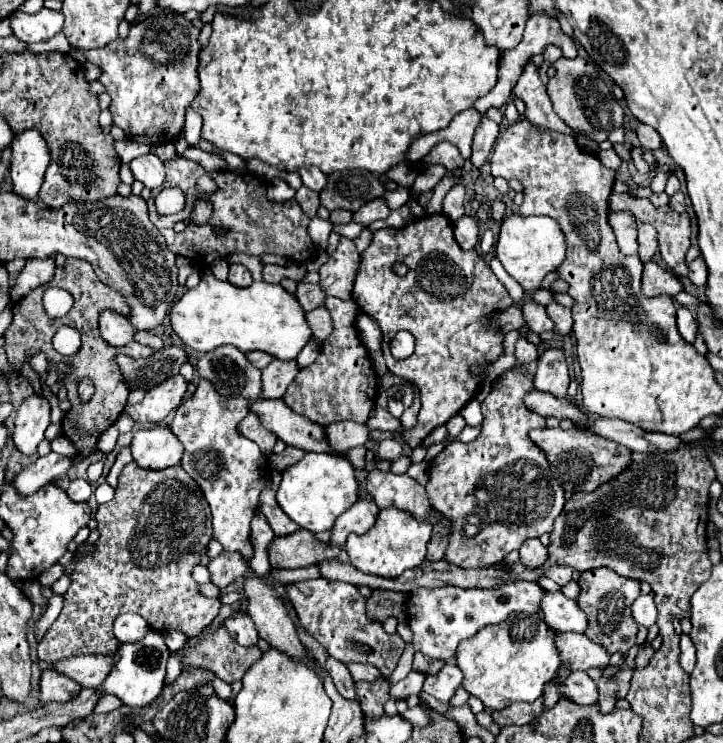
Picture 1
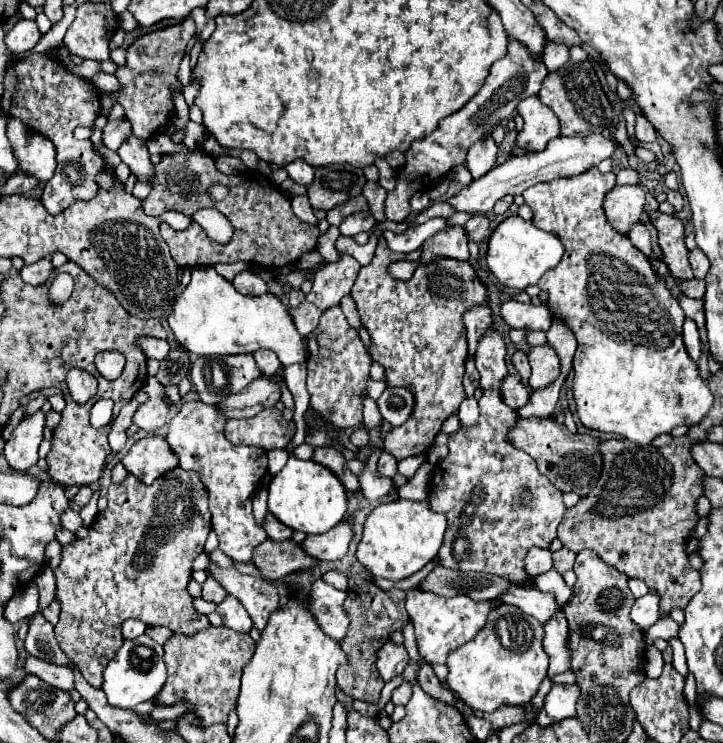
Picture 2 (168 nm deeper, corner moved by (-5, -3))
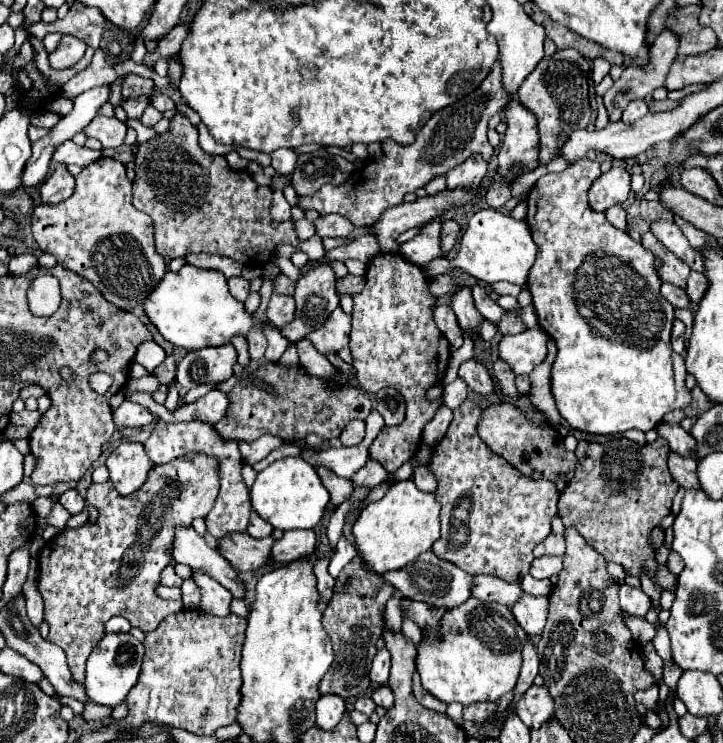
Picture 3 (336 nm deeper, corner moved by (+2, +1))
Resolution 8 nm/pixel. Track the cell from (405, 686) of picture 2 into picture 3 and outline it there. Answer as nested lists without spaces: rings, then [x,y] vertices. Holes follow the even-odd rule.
[[[384,685],[384,687],[376,687],[374,693],[372,693],[372,701],[374,701],[376,705],[384,707],[384,709],[390,709],[394,697],[392,697],[392,691],[388,689],[388,685]]]

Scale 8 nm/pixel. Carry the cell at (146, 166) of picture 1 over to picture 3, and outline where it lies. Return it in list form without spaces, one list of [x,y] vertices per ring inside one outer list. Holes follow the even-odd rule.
[[[96,115],[92,123],[84,129],[86,137],[94,137],[102,143],[102,149],[116,149],[126,137],[126,125],[116,117]]]

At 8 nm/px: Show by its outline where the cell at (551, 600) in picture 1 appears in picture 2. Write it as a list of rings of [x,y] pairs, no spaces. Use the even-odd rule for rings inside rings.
[[[533,587],[515,589],[515,593],[503,593],[499,599],[507,605],[519,607],[523,613],[539,619],[541,623],[547,623],[553,615],[563,613],[563,605],[559,605],[551,593],[543,593]]]

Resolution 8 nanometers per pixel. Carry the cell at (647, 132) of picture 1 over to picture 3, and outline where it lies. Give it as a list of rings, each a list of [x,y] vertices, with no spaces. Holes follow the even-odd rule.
[[[634,99],[626,105],[626,109],[622,111],[622,121],[624,123],[632,123],[636,121],[638,117],[644,117],[648,113],[648,105],[644,99]]]

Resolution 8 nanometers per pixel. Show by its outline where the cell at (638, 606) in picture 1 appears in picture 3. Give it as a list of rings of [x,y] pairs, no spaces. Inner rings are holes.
[[[622,583],[620,585],[620,607],[626,613],[644,617],[650,609],[650,597],[640,587],[630,587],[630,585]]]

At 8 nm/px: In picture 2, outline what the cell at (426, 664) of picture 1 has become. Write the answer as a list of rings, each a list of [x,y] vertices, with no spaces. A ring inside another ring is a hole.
[[[421,661],[421,665],[419,665],[419,671],[417,671],[417,683],[419,683],[421,689],[427,691],[431,697],[443,699],[443,703],[449,703],[449,705],[455,703],[455,695],[453,695],[449,689],[445,689],[445,687],[441,685],[441,681],[437,679],[433,667],[431,667],[429,663],[425,663],[425,661]]]

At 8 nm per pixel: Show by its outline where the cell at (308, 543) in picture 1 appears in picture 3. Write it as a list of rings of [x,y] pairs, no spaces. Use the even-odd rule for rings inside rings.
[[[228,533],[218,541],[218,551],[236,571],[256,571],[270,563],[272,543],[272,537],[252,539],[246,533]]]

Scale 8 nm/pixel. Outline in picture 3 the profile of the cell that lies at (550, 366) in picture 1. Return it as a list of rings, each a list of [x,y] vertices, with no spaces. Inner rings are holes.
[[[540,327],[526,329],[520,335],[504,335],[498,343],[498,357],[510,365],[516,375],[528,375],[544,361],[548,335]]]

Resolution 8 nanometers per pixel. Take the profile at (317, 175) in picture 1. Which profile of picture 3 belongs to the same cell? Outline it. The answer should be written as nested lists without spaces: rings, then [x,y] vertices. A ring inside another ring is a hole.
[[[282,147],[272,153],[272,167],[278,175],[290,175],[294,165],[296,165],[296,153],[292,149]]]

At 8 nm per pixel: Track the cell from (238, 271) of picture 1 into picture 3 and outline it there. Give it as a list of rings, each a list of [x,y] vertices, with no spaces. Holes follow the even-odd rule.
[[[242,277],[228,279],[228,289],[230,289],[230,293],[232,293],[234,299],[246,301],[246,297],[248,297],[248,281],[246,279],[242,279]]]

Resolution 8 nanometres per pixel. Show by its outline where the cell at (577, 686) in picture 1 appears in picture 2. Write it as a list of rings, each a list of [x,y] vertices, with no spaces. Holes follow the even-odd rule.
[[[553,683],[549,695],[545,697],[545,705],[543,705],[543,709],[541,709],[539,717],[537,717],[537,723],[547,727],[547,725],[553,725],[555,721],[575,717],[579,697],[581,697],[579,685]]]

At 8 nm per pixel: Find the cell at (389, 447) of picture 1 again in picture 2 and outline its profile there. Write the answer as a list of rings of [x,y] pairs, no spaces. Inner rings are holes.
[[[381,453],[379,461],[377,461],[377,467],[379,467],[379,473],[385,475],[385,477],[393,477],[397,473],[397,459],[391,455],[391,453]]]

